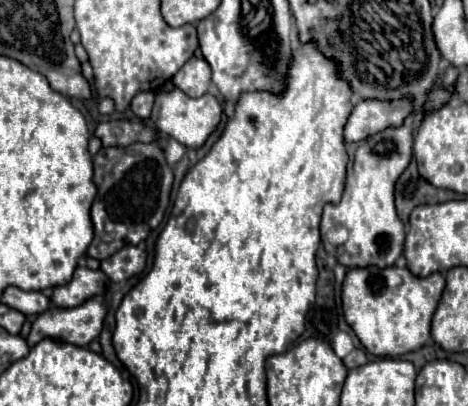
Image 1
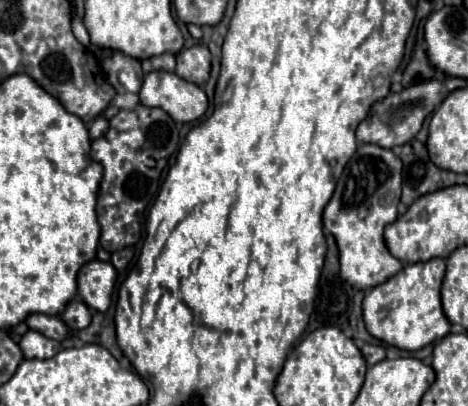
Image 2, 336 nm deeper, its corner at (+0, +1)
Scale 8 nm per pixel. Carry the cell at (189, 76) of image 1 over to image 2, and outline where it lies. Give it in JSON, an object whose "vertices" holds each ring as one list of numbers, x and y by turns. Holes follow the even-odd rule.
{"vertices":[[202,44,186,48,176,58,176,74,188,82,202,86,210,76,210,50]]}

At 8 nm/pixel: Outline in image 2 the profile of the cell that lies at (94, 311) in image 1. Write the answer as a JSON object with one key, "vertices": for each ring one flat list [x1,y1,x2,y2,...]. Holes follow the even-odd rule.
{"vertices":[[28,330,22,340,18,342,24,358,50,358,60,350,60,344,52,338,46,338,44,334,36,332,36,330]]}

